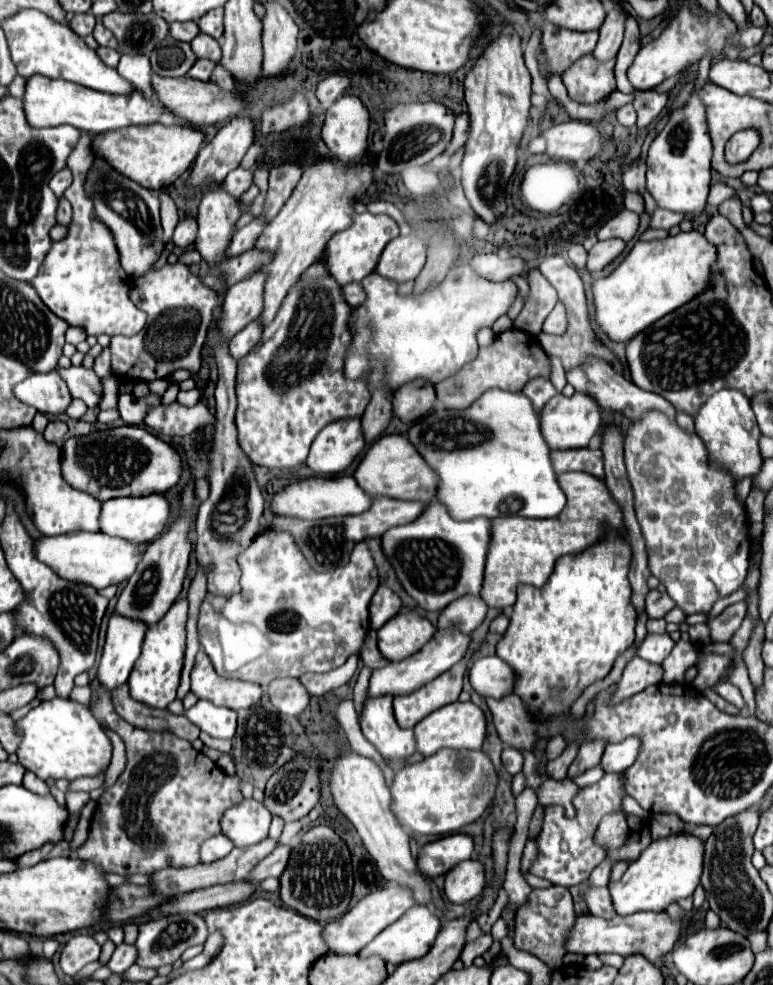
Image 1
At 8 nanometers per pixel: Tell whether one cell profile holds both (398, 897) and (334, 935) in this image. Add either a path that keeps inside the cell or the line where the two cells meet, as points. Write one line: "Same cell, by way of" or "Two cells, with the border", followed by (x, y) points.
Same cell, by way of (365, 911)

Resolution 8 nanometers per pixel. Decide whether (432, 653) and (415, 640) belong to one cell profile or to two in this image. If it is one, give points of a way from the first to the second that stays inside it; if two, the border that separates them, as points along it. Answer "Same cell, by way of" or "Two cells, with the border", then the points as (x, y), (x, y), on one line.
Two cells, with the border (390, 662), (397, 663), (420, 652), (421, 648), (424, 648), (425, 644), (428, 644), (429, 640), (433, 639), (438, 629)

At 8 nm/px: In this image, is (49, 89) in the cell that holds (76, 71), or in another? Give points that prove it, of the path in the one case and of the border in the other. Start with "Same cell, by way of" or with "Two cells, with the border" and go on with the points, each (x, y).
Two cells, with the border (26, 79), (34, 75), (47, 76), (47, 78), (68, 80), (69, 82), (74, 82), (99, 92), (116, 95), (127, 95), (133, 92), (134, 89)

